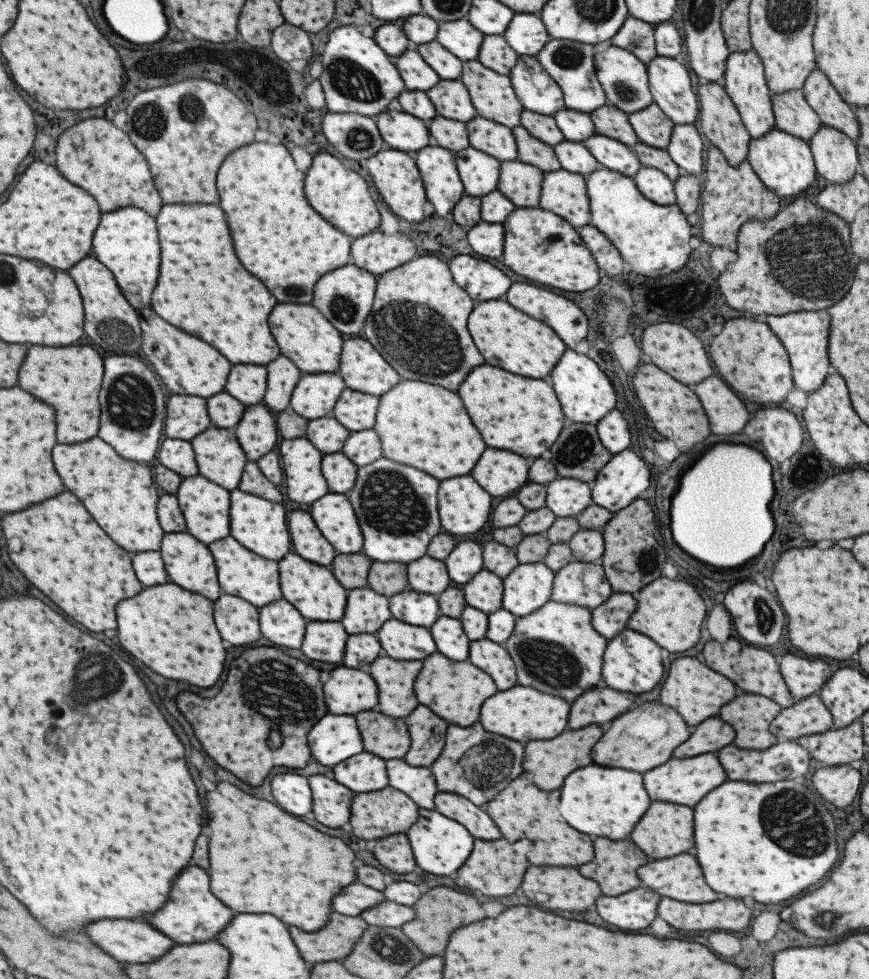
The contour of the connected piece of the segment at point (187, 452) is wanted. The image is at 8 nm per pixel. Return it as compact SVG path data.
M163 440L157 452L157 460L161 466L173 470L179 476L192 477L197 474L193 450L185 440Z

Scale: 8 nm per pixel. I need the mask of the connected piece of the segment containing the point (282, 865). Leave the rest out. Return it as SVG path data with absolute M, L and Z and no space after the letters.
M219 782L215 790L211 792L205 792L205 814L207 814L207 828L211 830L209 834L209 844L207 844L207 850L209 850L209 868L207 868L207 874L209 874L209 888L213 892L215 898L219 898L227 908L235 910L235 912L249 912L249 914L273 914L277 916L279 920L291 924L291 926L297 926L299 930L305 930L305 932L313 932L321 928L321 924L327 922L327 916L331 912L329 904L331 904L331 898L347 884L353 882L355 878L355 872L353 872L353 866L351 866L351 860L353 860L353 852L349 846L345 846L339 838L333 838L333 836L327 836L327 834L321 834L317 832L315 828L307 826L305 822L299 822L295 820L293 816L285 814L281 808L273 806L271 802L265 802L265 800L257 800L245 792L241 792L239 788L235 788L233 784L227 784L227 782Z

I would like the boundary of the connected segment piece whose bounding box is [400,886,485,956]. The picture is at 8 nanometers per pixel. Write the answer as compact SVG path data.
M443 886L427 892L427 894L423 894L419 898L419 902L415 902L411 908L415 912L415 918L411 922L402 924L400 926L401 932L419 948L421 953L428 956L435 956L435 954L443 952L445 942L447 942L447 936L451 934L451 930L485 918L483 910L477 906L475 898L465 896L465 894L459 894L459 892L449 890L449 888L443 888Z

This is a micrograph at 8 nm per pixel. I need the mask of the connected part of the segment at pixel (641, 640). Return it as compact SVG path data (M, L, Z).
M623 630L615 638L607 642L607 648L603 652L603 668L601 668L601 680L607 688L621 690L621 692L649 692L663 676L663 664L661 664L661 648L651 642L647 636L637 634L633 630Z

